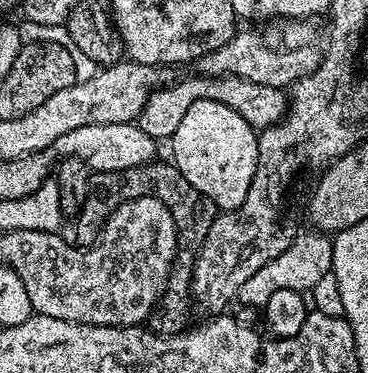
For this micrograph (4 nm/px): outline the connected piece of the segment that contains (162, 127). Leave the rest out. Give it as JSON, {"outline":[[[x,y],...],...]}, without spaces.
{"outline":[[[197,73],[193,77],[184,78],[181,82],[173,81],[149,95],[138,119],[142,132],[146,132],[157,140],[171,139],[178,124],[182,124],[182,116],[186,116],[186,108],[190,108],[190,104],[198,104],[198,100],[214,100],[218,104],[226,104],[226,108],[234,108],[234,112],[238,112],[238,116],[242,116],[242,120],[246,120],[246,124],[250,124],[257,131],[265,130],[284,117],[286,94],[283,89],[251,83],[250,80],[234,75],[208,78],[206,75]]]}

